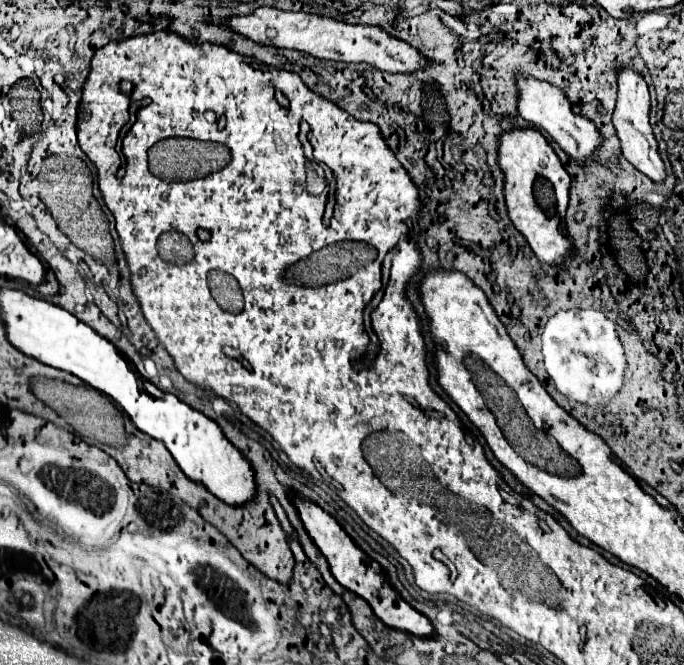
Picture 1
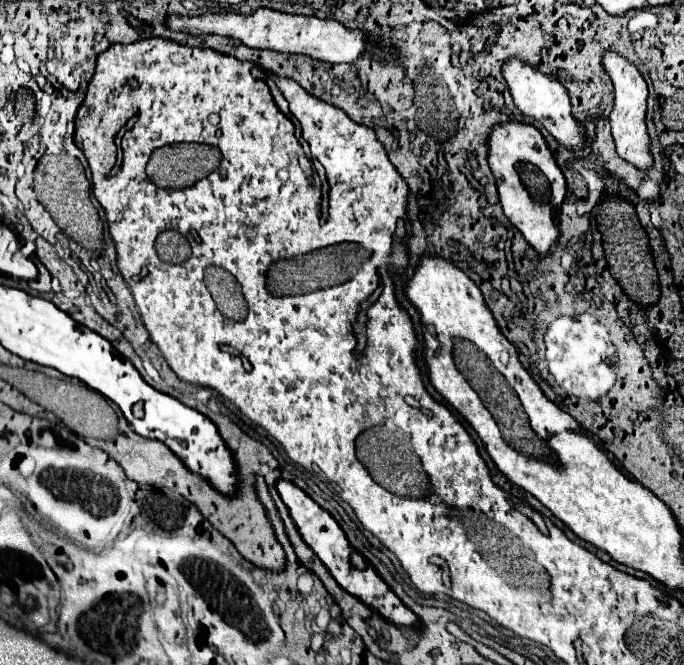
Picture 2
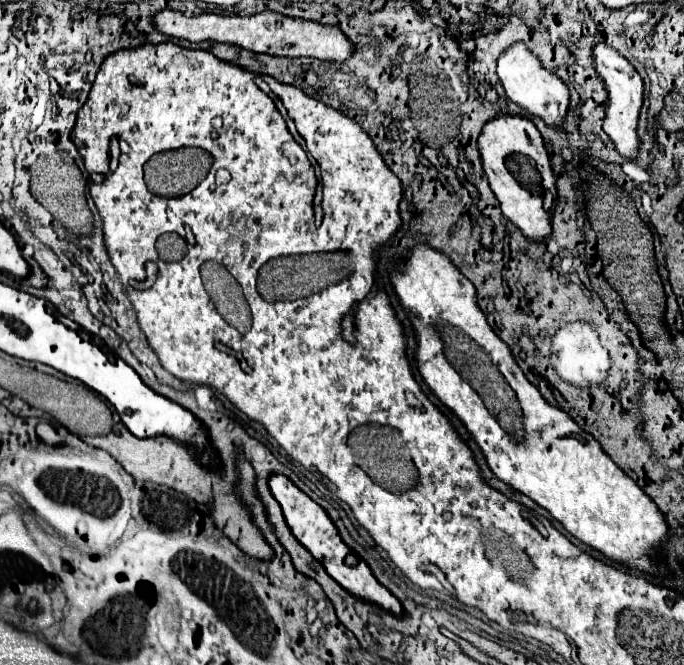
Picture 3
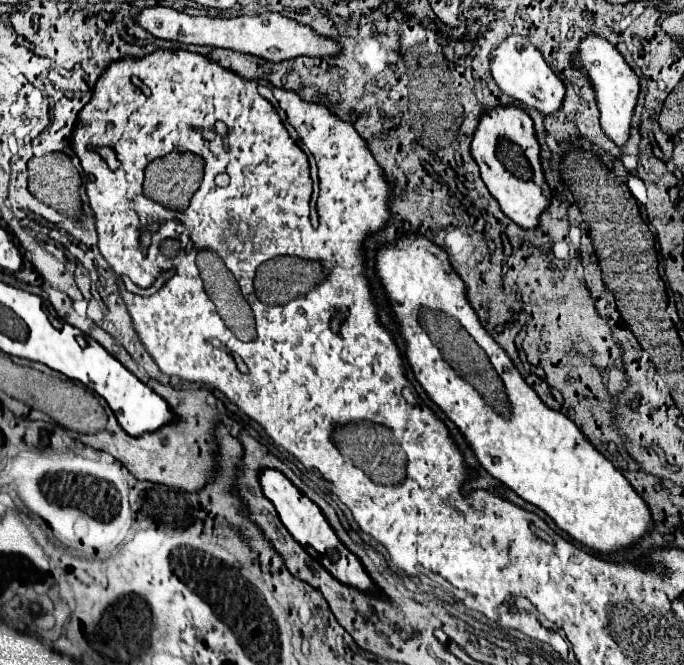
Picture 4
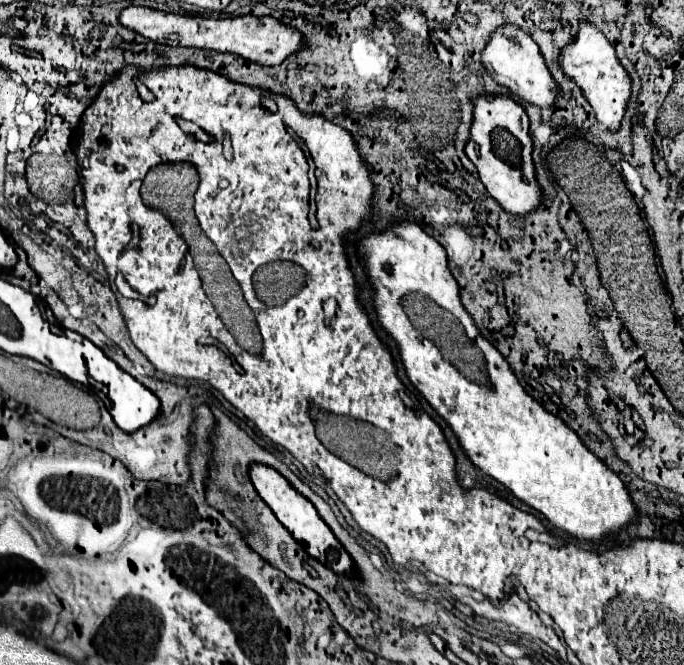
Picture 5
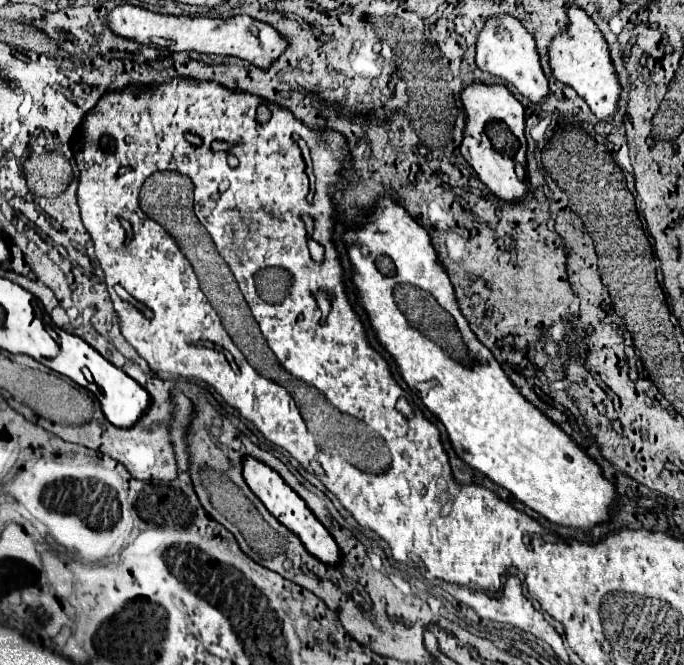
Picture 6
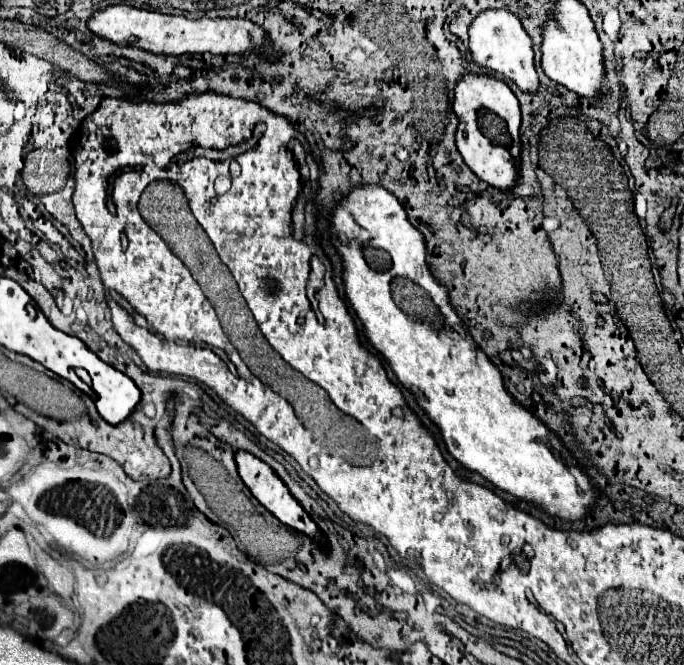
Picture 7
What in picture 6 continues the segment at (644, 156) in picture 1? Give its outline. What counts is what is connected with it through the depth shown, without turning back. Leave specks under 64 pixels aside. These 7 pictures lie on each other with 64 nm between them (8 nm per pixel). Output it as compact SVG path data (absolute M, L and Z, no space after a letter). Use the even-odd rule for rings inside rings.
M576 4L568 8L568 28L552 38L548 44L548 64L552 70L552 76L574 88L578 96L582 96L592 112L604 120L616 112L616 102L620 96L620 84L616 78L616 70L612 66L610 54L608 54L608 44L598 30L598 26L590 20L590 16Z

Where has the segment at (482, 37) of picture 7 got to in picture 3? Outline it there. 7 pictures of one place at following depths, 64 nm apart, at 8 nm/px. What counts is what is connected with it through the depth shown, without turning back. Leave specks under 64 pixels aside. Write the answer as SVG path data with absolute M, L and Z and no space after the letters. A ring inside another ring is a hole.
M516 42L506 48L496 60L496 74L504 86L506 96L524 108L530 116L542 118L548 126L560 126L568 112L568 86L550 70L546 70L538 56L524 42Z

